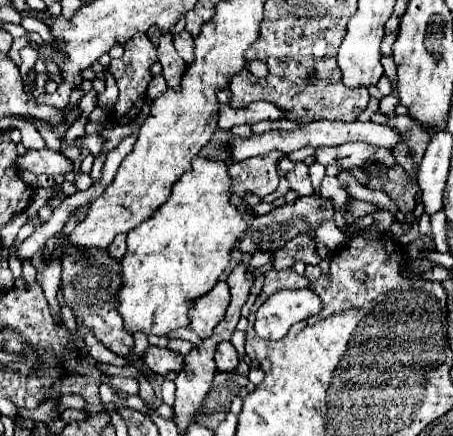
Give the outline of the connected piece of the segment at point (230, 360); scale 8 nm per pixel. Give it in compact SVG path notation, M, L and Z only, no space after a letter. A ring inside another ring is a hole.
M224 341L216 347L216 367L218 369L236 369L238 353L230 341Z

